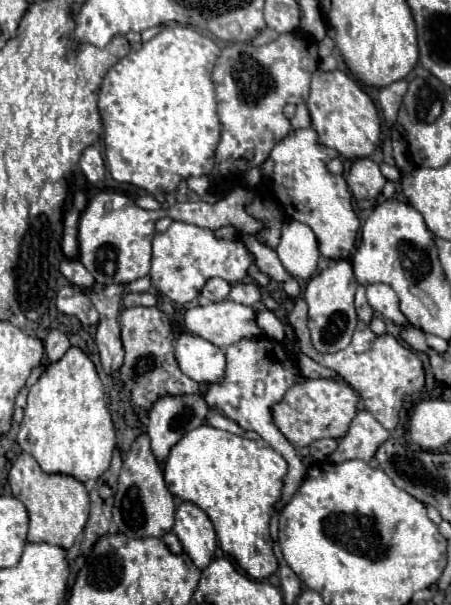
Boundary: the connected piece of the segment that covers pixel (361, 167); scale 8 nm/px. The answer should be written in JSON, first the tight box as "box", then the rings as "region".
{"box":[347,158,385,200],"region":[[[359,158],[351,164],[347,174],[347,184],[357,200],[371,200],[377,198],[385,186],[385,178],[371,158]]]}

